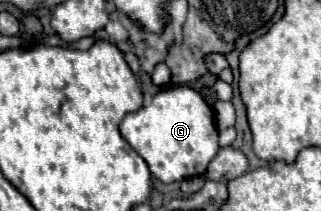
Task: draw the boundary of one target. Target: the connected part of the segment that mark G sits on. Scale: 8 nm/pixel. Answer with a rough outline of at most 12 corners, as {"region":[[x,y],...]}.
{"region":[[188,86],[147,96],[120,134],[162,182],[204,174],[220,148]]}

